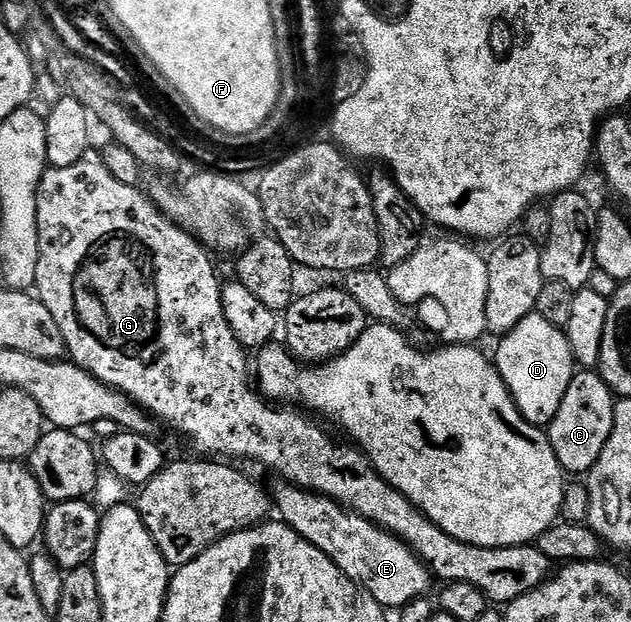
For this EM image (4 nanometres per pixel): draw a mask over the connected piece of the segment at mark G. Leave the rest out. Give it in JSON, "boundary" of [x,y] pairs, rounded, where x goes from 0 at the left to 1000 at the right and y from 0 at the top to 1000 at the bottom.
{"boundary":[[[139,244],[122,264],[116,264],[109,270],[78,267],[62,293],[62,421],[55,473],[65,481],[67,489],[74,495],[74,502],[81,502],[81,508],[87,508],[87,521],[94,521],[94,534],[100,534],[100,547],[113,580],[122,588],[132,590],[139,601],[147,601],[163,617],[170,617],[189,629],[190,633],[209,640],[225,659],[241,667],[250,680],[263,678],[277,696],[288,698],[319,728],[314,732],[336,733],[344,740],[396,736],[398,741],[409,743],[410,748],[422,749],[426,756],[434,756],[442,765],[441,770],[461,775],[468,781],[477,781],[482,788],[494,788],[496,793],[509,796],[510,801],[531,804],[548,820],[556,820],[585,839],[593,839],[601,849],[607,849],[639,875],[645,875],[645,881],[651,881],[651,887],[680,912],[681,924],[688,931],[699,929],[700,937],[732,936],[734,939],[746,939],[746,945],[759,945],[759,952],[765,952],[777,969],[805,971],[823,965],[823,958],[829,958],[870,934],[878,921],[880,905],[867,894],[861,894],[861,887],[854,887],[854,881],[848,875],[805,878],[803,881],[759,881],[753,875],[734,875],[727,868],[721,868],[721,862],[708,862],[708,855],[702,855],[702,849],[696,849],[669,820],[658,817],[658,810],[651,810],[651,804],[645,804],[645,797],[639,797],[626,785],[620,785],[620,778],[613,778],[613,772],[607,772],[607,765],[601,765],[597,754],[585,744],[582,732],[572,728],[564,715],[545,717],[537,706],[526,704],[506,680],[494,678],[494,675],[502,675],[485,669],[475,658],[441,656],[434,648],[422,643],[412,625],[398,613],[396,571],[372,540],[372,534],[353,502],[353,476],[350,474],[353,453],[347,445],[347,434],[341,421],[338,428],[336,418],[331,416],[336,415],[333,404],[326,402],[311,383],[304,383],[288,363],[279,363],[242,326],[241,317],[231,307],[228,312],[227,307],[228,304],[208,296],[195,296],[195,289],[185,289],[170,270],[170,264],[160,260],[158,246],[154,244]]]}

